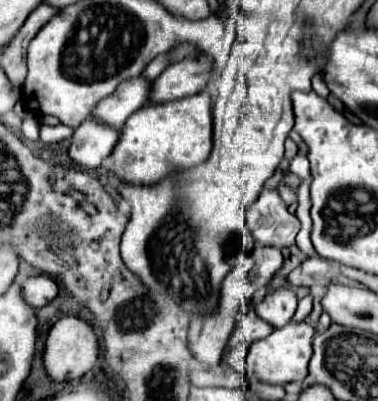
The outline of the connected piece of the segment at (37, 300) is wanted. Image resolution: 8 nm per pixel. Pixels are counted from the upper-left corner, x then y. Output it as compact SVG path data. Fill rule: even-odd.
M41 274L41 276L35 276L35 278L27 278L23 282L23 296L29 304L33 304L33 308L43 308L57 294L59 294L59 286L51 276Z

